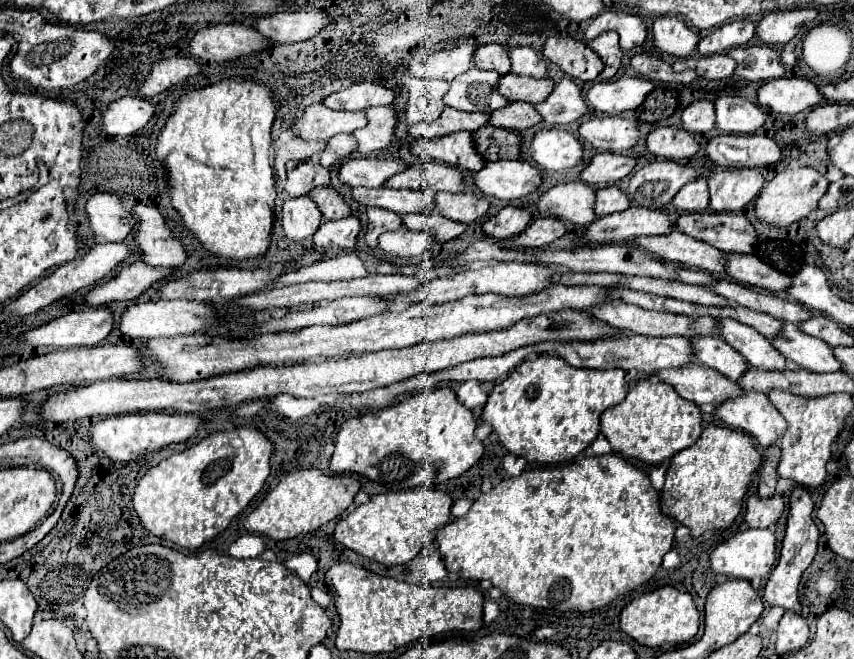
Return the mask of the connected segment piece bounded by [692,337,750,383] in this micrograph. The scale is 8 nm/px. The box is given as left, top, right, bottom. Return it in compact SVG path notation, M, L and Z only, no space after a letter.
M694 337L692 345L700 363L720 371L734 383L750 369L748 361L720 337Z

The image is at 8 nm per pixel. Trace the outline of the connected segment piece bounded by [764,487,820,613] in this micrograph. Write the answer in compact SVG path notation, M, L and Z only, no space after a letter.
M796 487L790 495L790 513L788 513L788 525L786 525L786 535L782 541L782 551L780 551L780 559L776 569L772 571L766 589L764 589L764 599L768 605L778 605L784 607L786 611L794 611L800 613L800 601L798 601L798 583L802 573L810 567L810 563L814 561L816 555L816 547L818 547L818 527L812 519L812 511L814 511L814 501L810 499L810 493L804 487Z

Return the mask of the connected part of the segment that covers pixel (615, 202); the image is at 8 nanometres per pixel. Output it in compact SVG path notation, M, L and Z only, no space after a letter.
M610 185L610 187L602 187L602 189L596 191L594 211L596 211L598 217L612 213L612 211L598 211L598 209L628 209L628 207L630 207L630 203L628 203L626 195L618 187Z

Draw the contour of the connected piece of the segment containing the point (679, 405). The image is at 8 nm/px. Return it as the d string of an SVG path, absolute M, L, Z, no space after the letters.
M642 379L628 391L620 405L614 405L602 413L602 435L610 441L612 451L644 461L648 465L660 465L678 451L696 443L702 433L702 415L696 403L680 399L676 389L664 381Z

